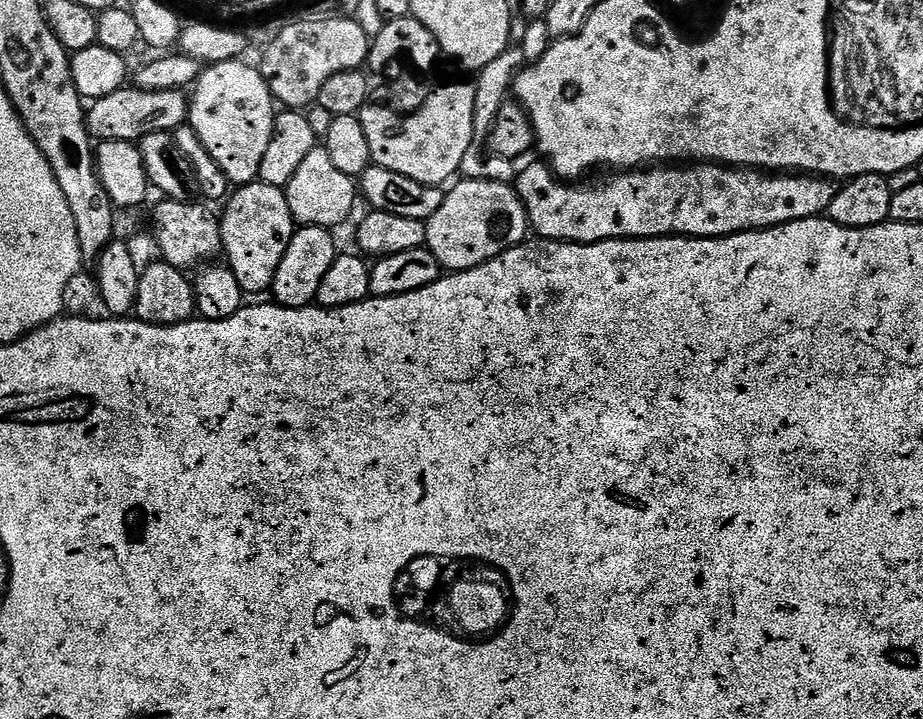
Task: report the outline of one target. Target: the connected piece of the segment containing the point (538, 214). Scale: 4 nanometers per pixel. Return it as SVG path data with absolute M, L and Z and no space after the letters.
M692 162L687 166L652 166L647 170L624 170L619 174L612 174L609 180L596 184L591 188L584 183L561 182L556 173L548 167L547 163L532 164L520 172L520 177L514 180L516 193L520 195L520 201L528 215L528 223L533 233L542 240L559 240L566 244L596 244L600 240L655 240L666 236L686 236L689 238L711 238L714 236L733 236L739 232L758 232L762 228L777 228L779 224L789 224L795 220L805 220L811 216L823 217L828 211L830 202L834 202L838 188L831 179L811 174L769 174L764 170L750 168L737 168L713 164L711 162Z

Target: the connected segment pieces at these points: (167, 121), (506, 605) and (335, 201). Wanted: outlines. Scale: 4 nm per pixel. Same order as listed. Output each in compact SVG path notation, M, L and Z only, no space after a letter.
M125 86L95 101L87 111L88 131L101 140L138 142L146 134L172 132L181 127L188 117L189 99L181 90L146 91L135 86Z
M420 552L420 560L400 564L400 572L392 576L394 592L388 592L388 600L394 600L392 608L396 608L396 620L404 620L404 624L413 624L423 612L432 612L426 616L427 623L436 627L436 636L456 635L456 644L468 644L468 648L484 648L484 644L496 644L496 640L504 640L504 632L512 628L512 620L516 620L516 612L520 612L520 592L516 592L516 584L512 584L512 576L508 576L508 568L500 568L496 560L484 560L484 556L452 556L452 552Z
M318 146L306 154L302 166L290 178L288 187L284 189L284 197L288 199L290 214L297 225L309 228L326 228L336 230L336 227L352 212L352 207L358 200L358 184L353 177L342 174L334 166L330 154L323 146Z

